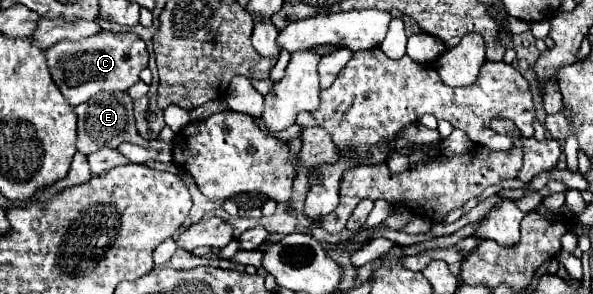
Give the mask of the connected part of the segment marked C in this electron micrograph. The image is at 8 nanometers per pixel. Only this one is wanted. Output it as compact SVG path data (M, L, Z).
M100 32L82 40L60 40L56 46L46 50L48 70L52 80L56 80L58 90L64 94L68 104L78 106L92 98L94 94L108 90L128 90L136 84L140 72L148 66L148 50L142 38L132 32Z

